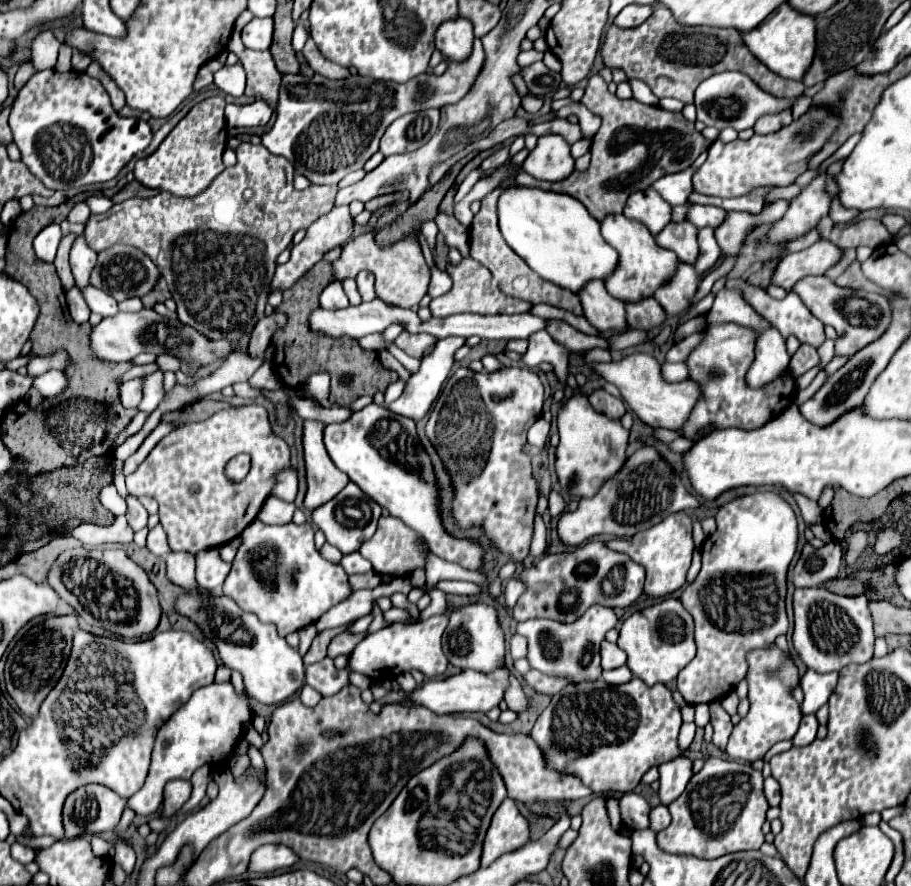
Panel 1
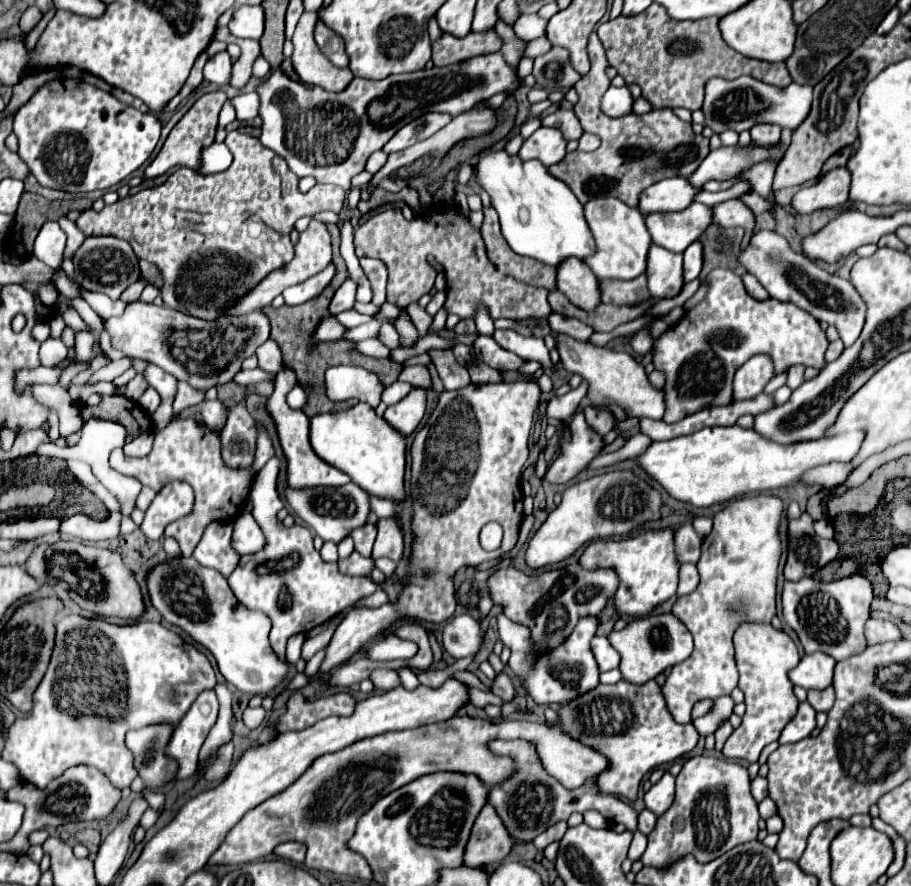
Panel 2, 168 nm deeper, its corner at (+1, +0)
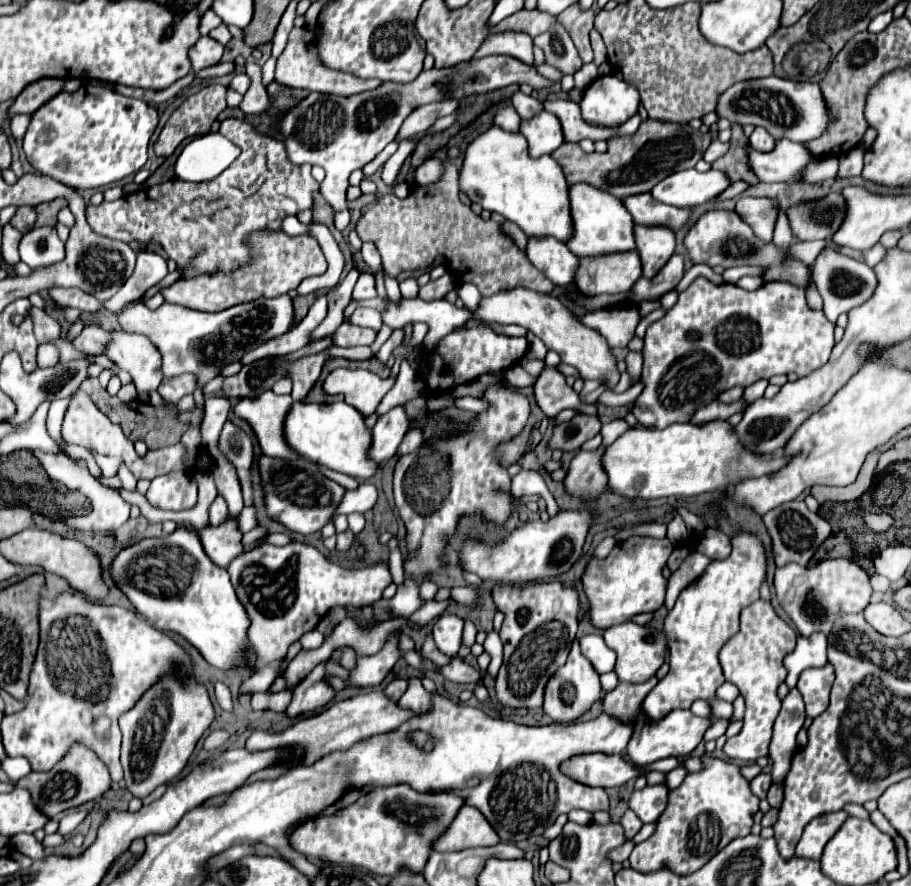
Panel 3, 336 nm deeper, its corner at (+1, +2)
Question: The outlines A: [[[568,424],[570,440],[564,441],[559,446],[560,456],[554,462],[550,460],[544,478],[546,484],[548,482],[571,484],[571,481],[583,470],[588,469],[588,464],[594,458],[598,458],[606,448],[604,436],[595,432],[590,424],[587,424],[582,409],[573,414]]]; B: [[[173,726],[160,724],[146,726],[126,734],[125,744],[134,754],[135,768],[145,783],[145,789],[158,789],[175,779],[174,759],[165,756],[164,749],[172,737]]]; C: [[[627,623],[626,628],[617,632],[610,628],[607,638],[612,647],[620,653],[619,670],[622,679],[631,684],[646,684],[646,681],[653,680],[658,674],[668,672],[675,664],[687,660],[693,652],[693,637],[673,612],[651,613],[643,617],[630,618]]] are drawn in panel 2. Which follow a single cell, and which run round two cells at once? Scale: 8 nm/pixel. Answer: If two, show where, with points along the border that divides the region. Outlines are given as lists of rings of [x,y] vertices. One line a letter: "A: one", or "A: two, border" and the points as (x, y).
A: one
B: one
C: one

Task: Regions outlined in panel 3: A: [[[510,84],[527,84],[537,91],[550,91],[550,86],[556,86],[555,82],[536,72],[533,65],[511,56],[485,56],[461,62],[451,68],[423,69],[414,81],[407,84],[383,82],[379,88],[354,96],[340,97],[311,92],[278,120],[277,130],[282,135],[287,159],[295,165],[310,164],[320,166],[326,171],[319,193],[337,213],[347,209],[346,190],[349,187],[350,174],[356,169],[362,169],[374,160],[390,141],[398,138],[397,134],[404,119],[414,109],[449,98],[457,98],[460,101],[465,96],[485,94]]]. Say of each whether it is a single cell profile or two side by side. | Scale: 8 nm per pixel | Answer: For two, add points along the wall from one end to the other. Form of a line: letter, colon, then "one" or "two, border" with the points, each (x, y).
A: one

